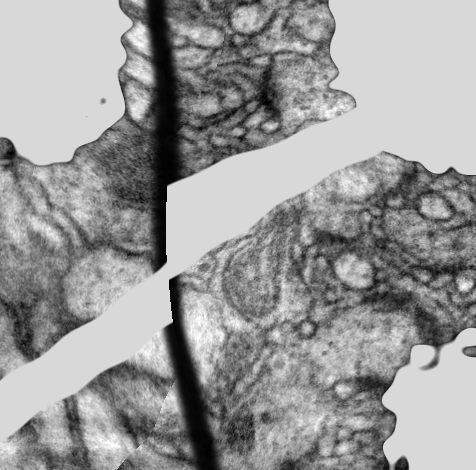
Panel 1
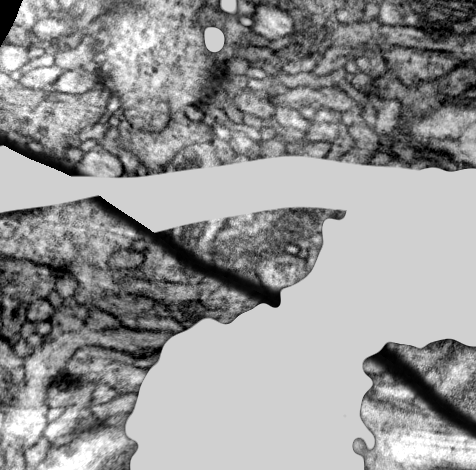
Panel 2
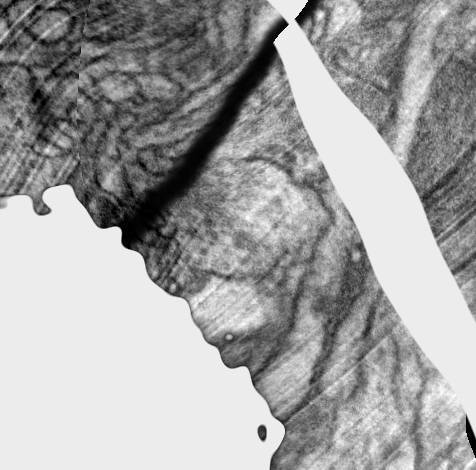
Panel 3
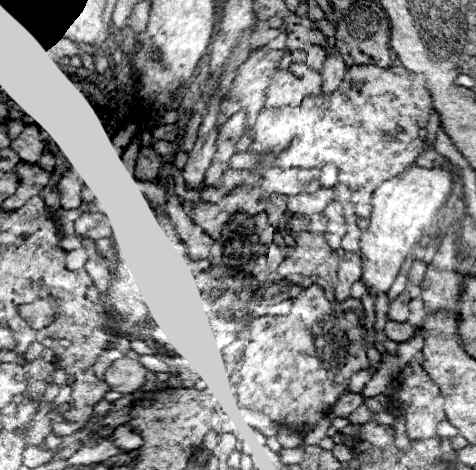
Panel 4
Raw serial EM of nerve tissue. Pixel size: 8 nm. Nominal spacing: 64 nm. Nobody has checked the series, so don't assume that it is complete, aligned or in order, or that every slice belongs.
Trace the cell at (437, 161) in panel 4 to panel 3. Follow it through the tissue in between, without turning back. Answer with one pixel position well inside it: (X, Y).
(271, 285)

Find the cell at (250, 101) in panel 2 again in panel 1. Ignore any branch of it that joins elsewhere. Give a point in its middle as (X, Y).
(205, 105)

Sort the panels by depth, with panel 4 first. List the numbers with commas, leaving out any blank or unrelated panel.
4, 3, 1, 2

